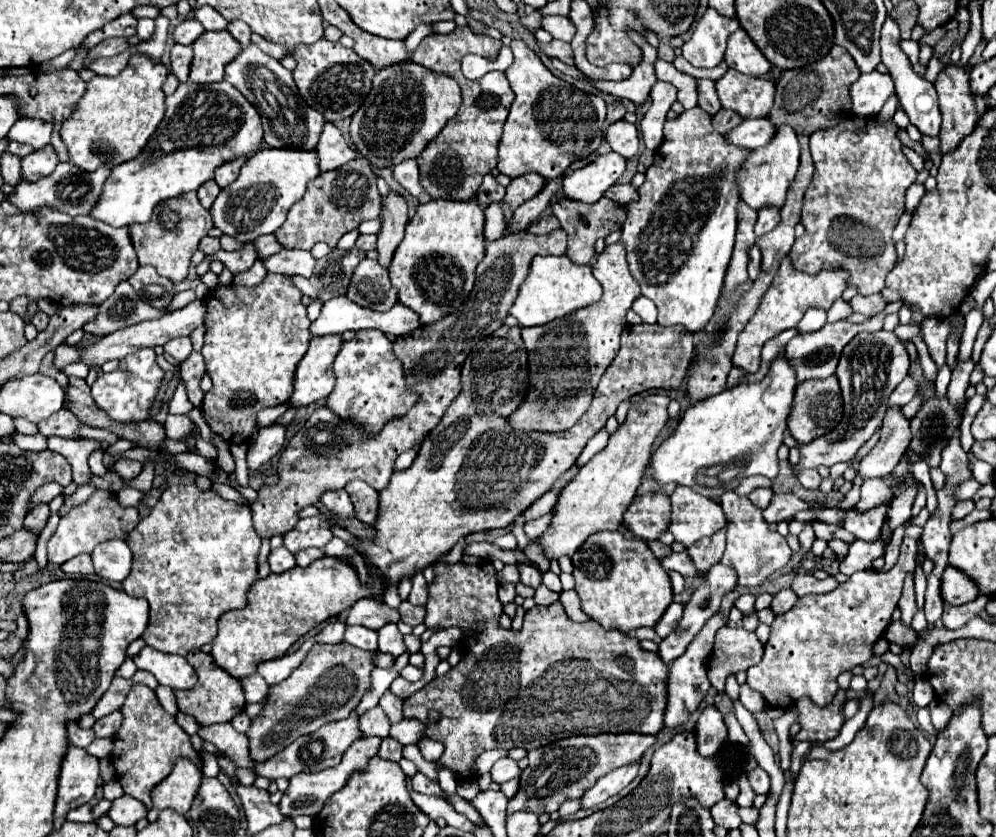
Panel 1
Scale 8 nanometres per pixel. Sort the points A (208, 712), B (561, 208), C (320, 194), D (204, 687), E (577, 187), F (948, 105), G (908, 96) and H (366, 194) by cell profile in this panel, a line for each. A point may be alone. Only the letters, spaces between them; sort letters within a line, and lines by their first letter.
A D
B
C H
E
F
G

